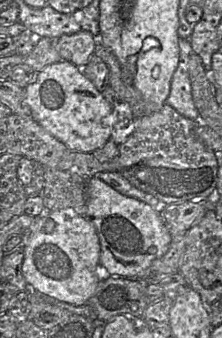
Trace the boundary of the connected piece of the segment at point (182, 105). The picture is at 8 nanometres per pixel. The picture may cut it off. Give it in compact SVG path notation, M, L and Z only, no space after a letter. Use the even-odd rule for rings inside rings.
M179 37L179 63L172 76L166 104L182 116L200 122L199 112L193 102L189 78L189 57L192 52L189 40Z

